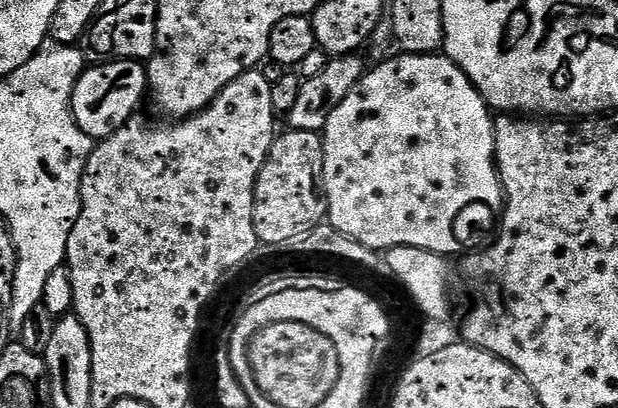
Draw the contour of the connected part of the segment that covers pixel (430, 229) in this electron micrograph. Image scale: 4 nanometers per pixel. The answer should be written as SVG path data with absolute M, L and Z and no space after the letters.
M399 53L399 58L390 58L379 66L371 65L360 81L336 104L334 111L328 116L326 127L320 131L322 136L322 176L321 189L324 191L324 210L328 215L329 225L335 226L344 236L364 244L375 252L389 252L397 246L408 248L424 248L428 252L436 252L443 256L458 254L460 247L451 241L451 221L456 220L459 211L476 201L479 205L487 205L495 212L501 211L504 205L502 182L498 178L498 166L494 162L494 124L495 115L489 106L476 92L476 88L464 76L464 72L450 58L441 53L406 54Z

